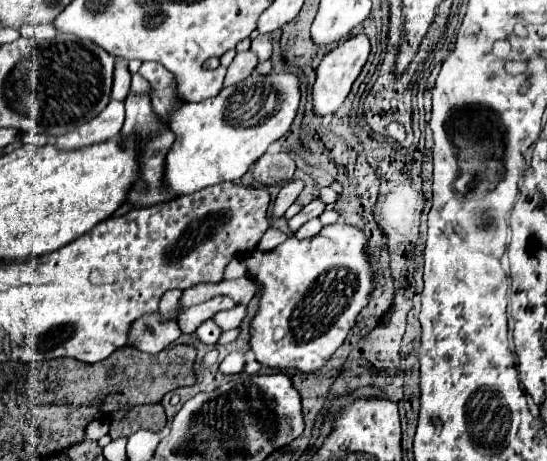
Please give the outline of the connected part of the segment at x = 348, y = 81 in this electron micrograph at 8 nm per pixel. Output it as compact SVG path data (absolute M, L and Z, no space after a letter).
M355 34L343 42L339 42L337 48L333 48L329 54L325 54L325 58L321 60L319 68L317 68L317 80L313 86L313 108L317 116L327 116L337 112L337 108L343 104L343 100L347 98L347 94L351 92L353 82L357 80L361 68L367 62L371 44L367 34Z

